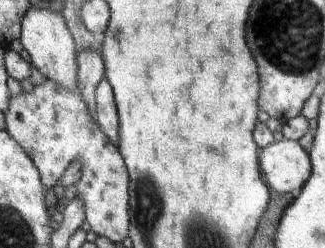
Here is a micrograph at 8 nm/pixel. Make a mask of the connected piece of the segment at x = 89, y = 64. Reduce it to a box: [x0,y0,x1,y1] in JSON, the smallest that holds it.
[79,48,107,118]

